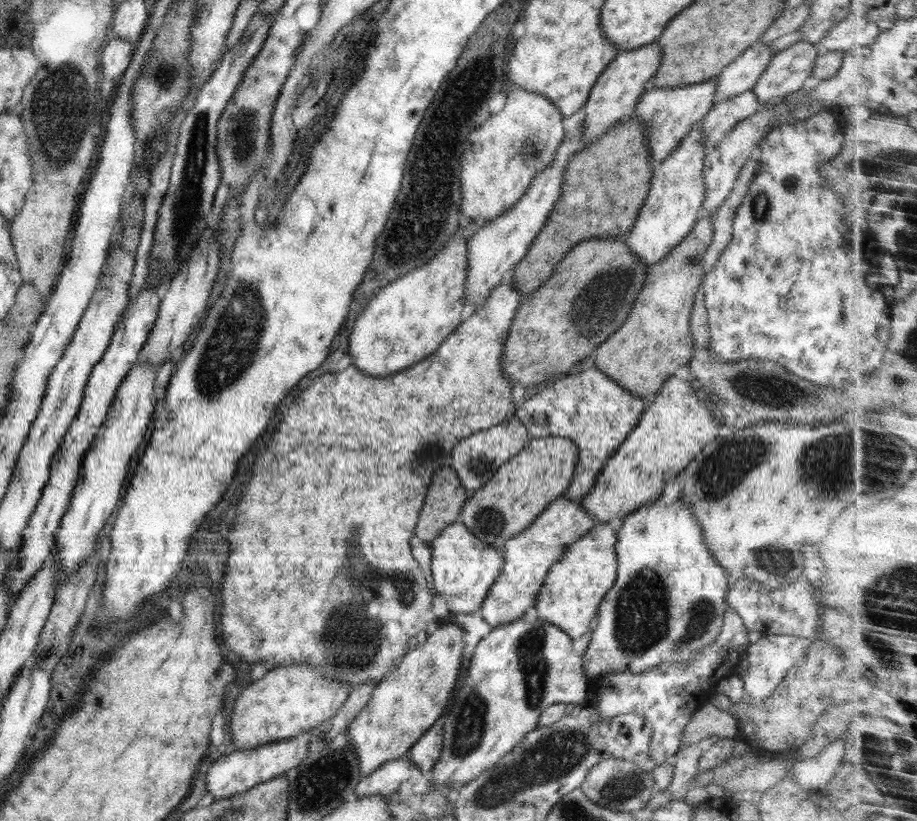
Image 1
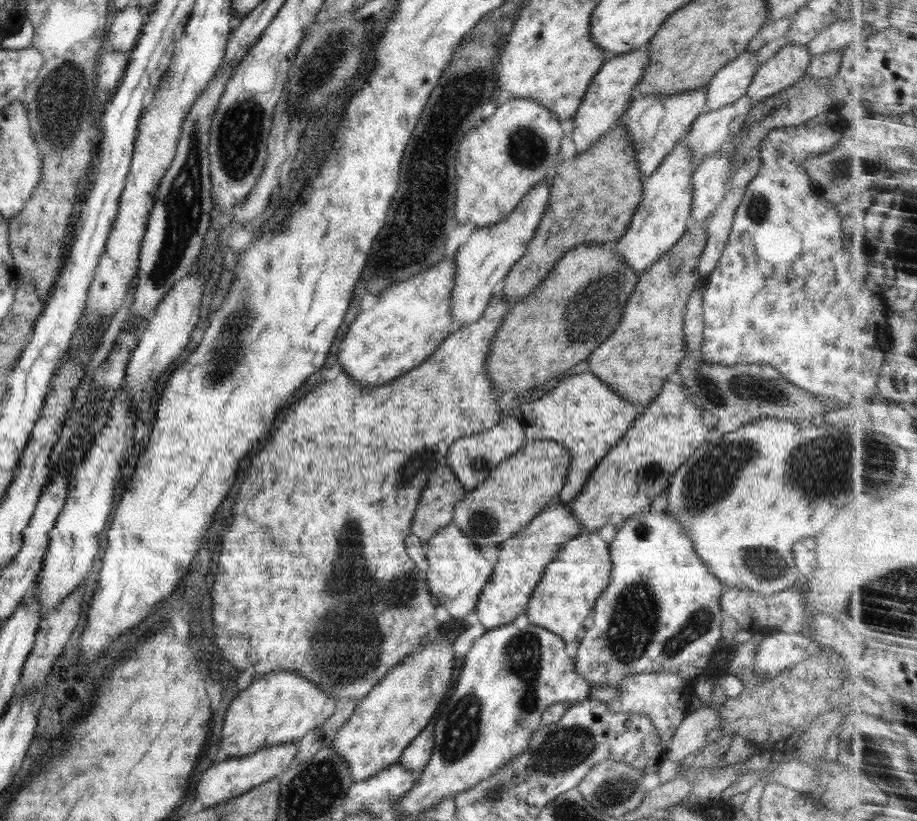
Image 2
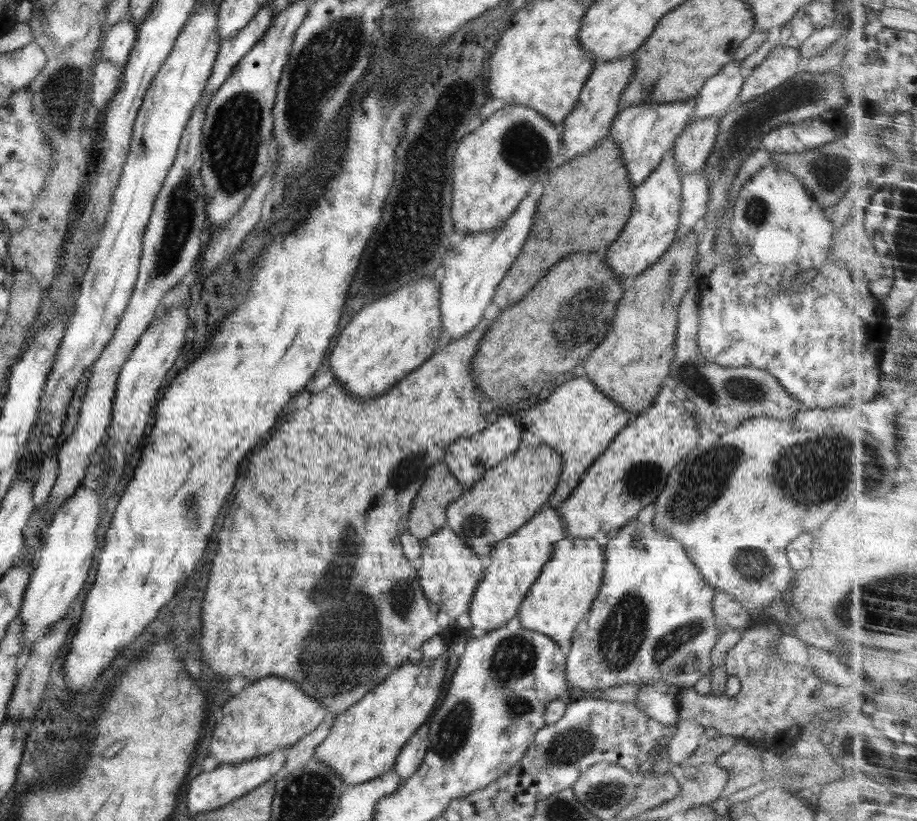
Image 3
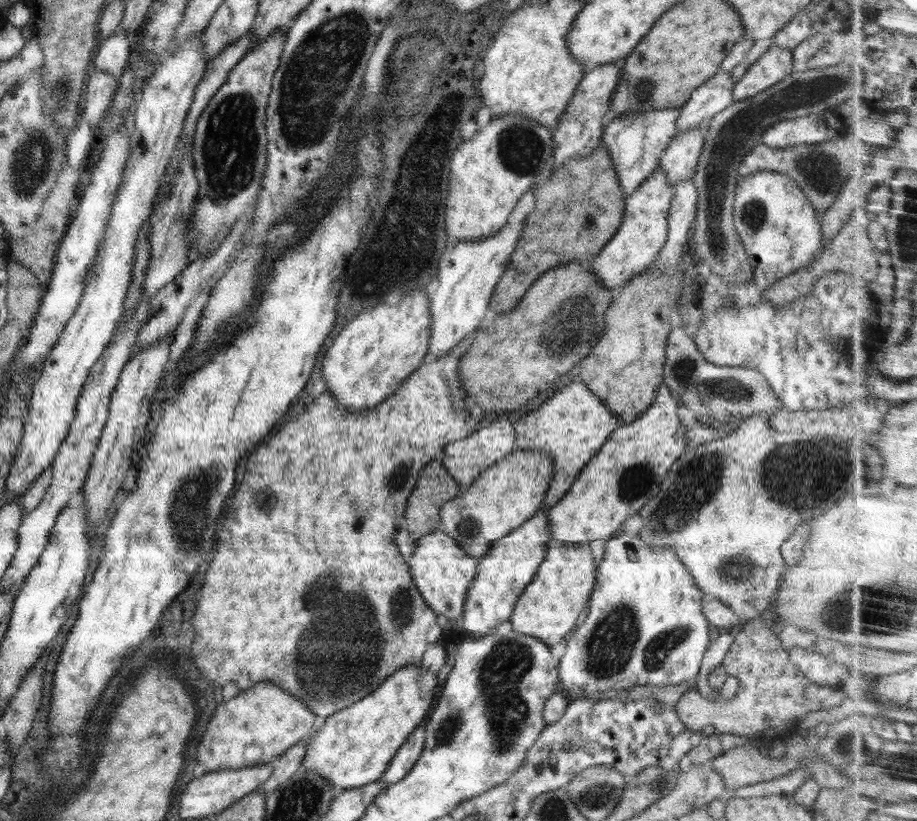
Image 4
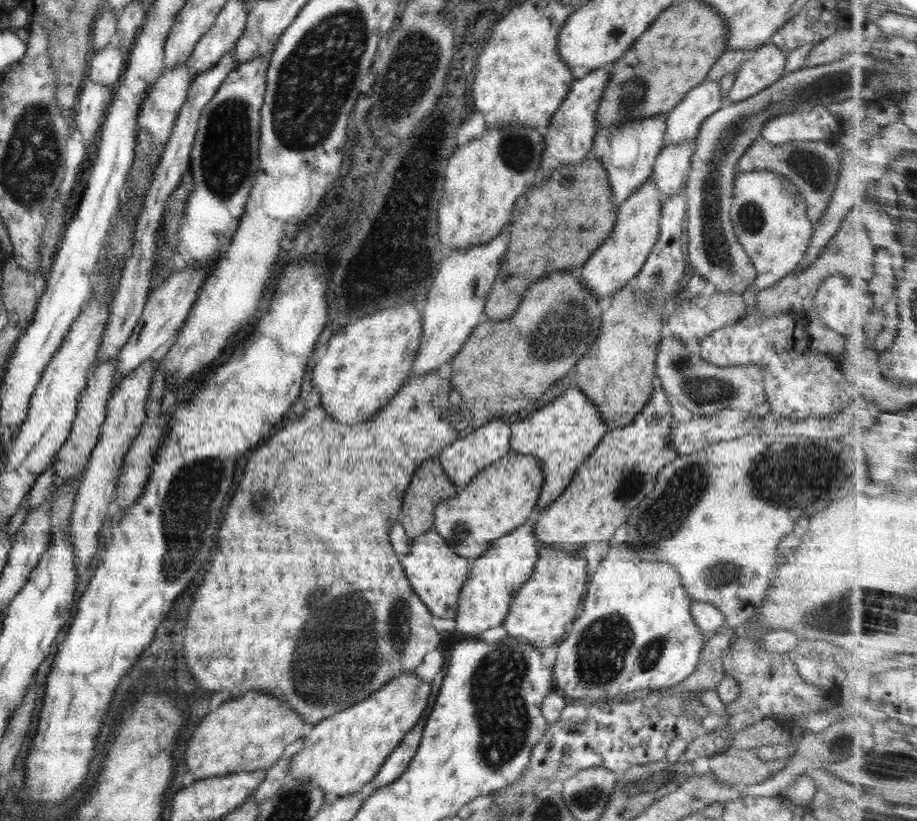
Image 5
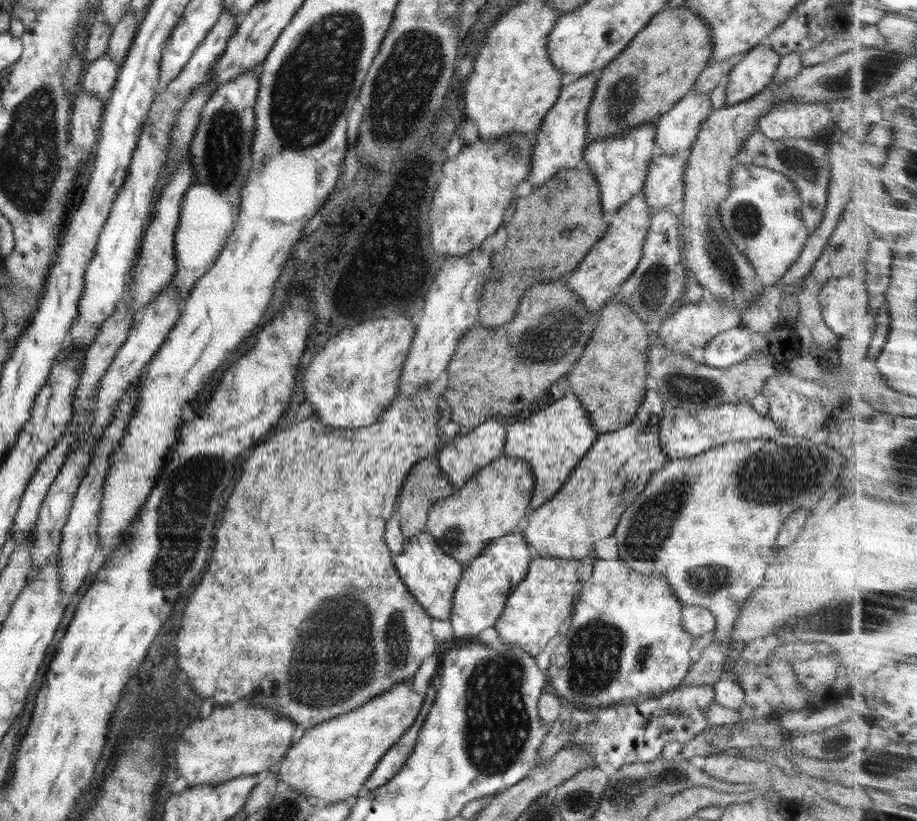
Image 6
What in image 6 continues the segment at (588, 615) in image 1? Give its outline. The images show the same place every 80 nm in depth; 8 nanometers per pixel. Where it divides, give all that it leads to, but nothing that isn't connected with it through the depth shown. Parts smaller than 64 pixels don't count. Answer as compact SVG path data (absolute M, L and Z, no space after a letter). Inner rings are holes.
M534 555L530 559L526 576L511 591L506 599L495 629L504 644L519 646L524 652L536 656L556 636L558 627L570 616L581 584L576 579L580 561L562 560Z

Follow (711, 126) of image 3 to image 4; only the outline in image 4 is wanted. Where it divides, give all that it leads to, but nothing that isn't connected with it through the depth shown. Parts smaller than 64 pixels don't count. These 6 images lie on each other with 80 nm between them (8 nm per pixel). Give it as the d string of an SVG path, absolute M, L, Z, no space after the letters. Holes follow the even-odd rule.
M707 121L699 125L699 128L676 134L666 147L666 152L659 161L659 168L674 186L694 176L695 166L702 154L705 125Z

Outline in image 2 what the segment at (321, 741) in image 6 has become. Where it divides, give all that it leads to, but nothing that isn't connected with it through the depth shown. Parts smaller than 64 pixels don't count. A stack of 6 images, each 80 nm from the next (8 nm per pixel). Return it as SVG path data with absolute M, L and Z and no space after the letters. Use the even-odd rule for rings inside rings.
M439 636L433 642L433 646L425 645L420 651L408 655L405 660L399 662L372 690L356 705L354 712L347 718L335 734L331 742L331 748L345 760L354 781L374 776L377 772L399 762L404 749L416 738L420 731L429 723L433 722L438 708L448 697L454 685L455 654L453 653L453 641L450 637Z

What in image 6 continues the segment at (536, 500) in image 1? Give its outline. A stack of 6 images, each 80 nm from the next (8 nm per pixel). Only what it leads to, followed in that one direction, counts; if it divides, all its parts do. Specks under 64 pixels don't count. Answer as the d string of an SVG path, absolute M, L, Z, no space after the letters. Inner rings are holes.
M500 455L490 464L483 466L470 481L466 482L462 488L457 489L453 495L437 500L428 511L425 531L430 533L436 544L448 556L465 564L476 558L494 539L510 533L512 528L522 525L531 511L529 508L530 499L534 492L534 472L531 472L530 465L521 458L508 455Z

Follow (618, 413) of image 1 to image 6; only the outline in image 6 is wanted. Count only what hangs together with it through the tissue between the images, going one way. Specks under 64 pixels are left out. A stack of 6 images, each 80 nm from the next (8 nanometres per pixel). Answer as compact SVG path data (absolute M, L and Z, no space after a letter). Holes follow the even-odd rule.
M569 390L562 398L530 412L515 424L506 423L506 430L503 454L521 458L530 465L531 472L534 472L536 484L529 504L531 510L538 509L549 501L558 489L566 484L571 470L582 460L600 434L591 423L583 404Z

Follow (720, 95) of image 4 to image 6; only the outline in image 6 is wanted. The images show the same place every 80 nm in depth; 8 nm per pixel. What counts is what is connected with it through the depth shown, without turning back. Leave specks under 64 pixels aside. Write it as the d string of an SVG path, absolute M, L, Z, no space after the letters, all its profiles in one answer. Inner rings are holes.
M690 90L654 122L657 150L666 155L687 153L711 110L708 92Z

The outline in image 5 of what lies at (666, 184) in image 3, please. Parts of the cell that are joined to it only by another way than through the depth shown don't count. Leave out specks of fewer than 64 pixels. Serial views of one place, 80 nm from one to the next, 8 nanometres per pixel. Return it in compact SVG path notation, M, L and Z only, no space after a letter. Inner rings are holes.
M647 180L622 204L619 204L615 227L610 236L577 269L579 279L593 292L595 298L603 299L629 285L640 272L650 249L659 237L660 211L664 200L653 180Z

